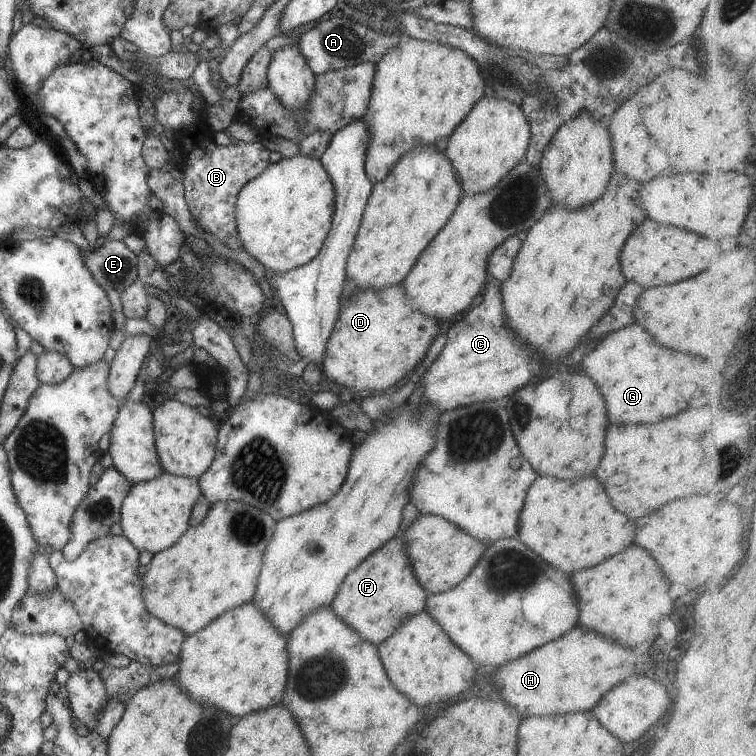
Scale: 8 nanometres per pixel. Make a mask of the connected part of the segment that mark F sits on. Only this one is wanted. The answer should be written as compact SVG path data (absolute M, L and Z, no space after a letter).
M399 530L399 534L371 551L371 554L346 574L330 606L347 626L356 630L368 643L377 646L403 621L424 610L428 595L417 582L412 566L408 562Z

